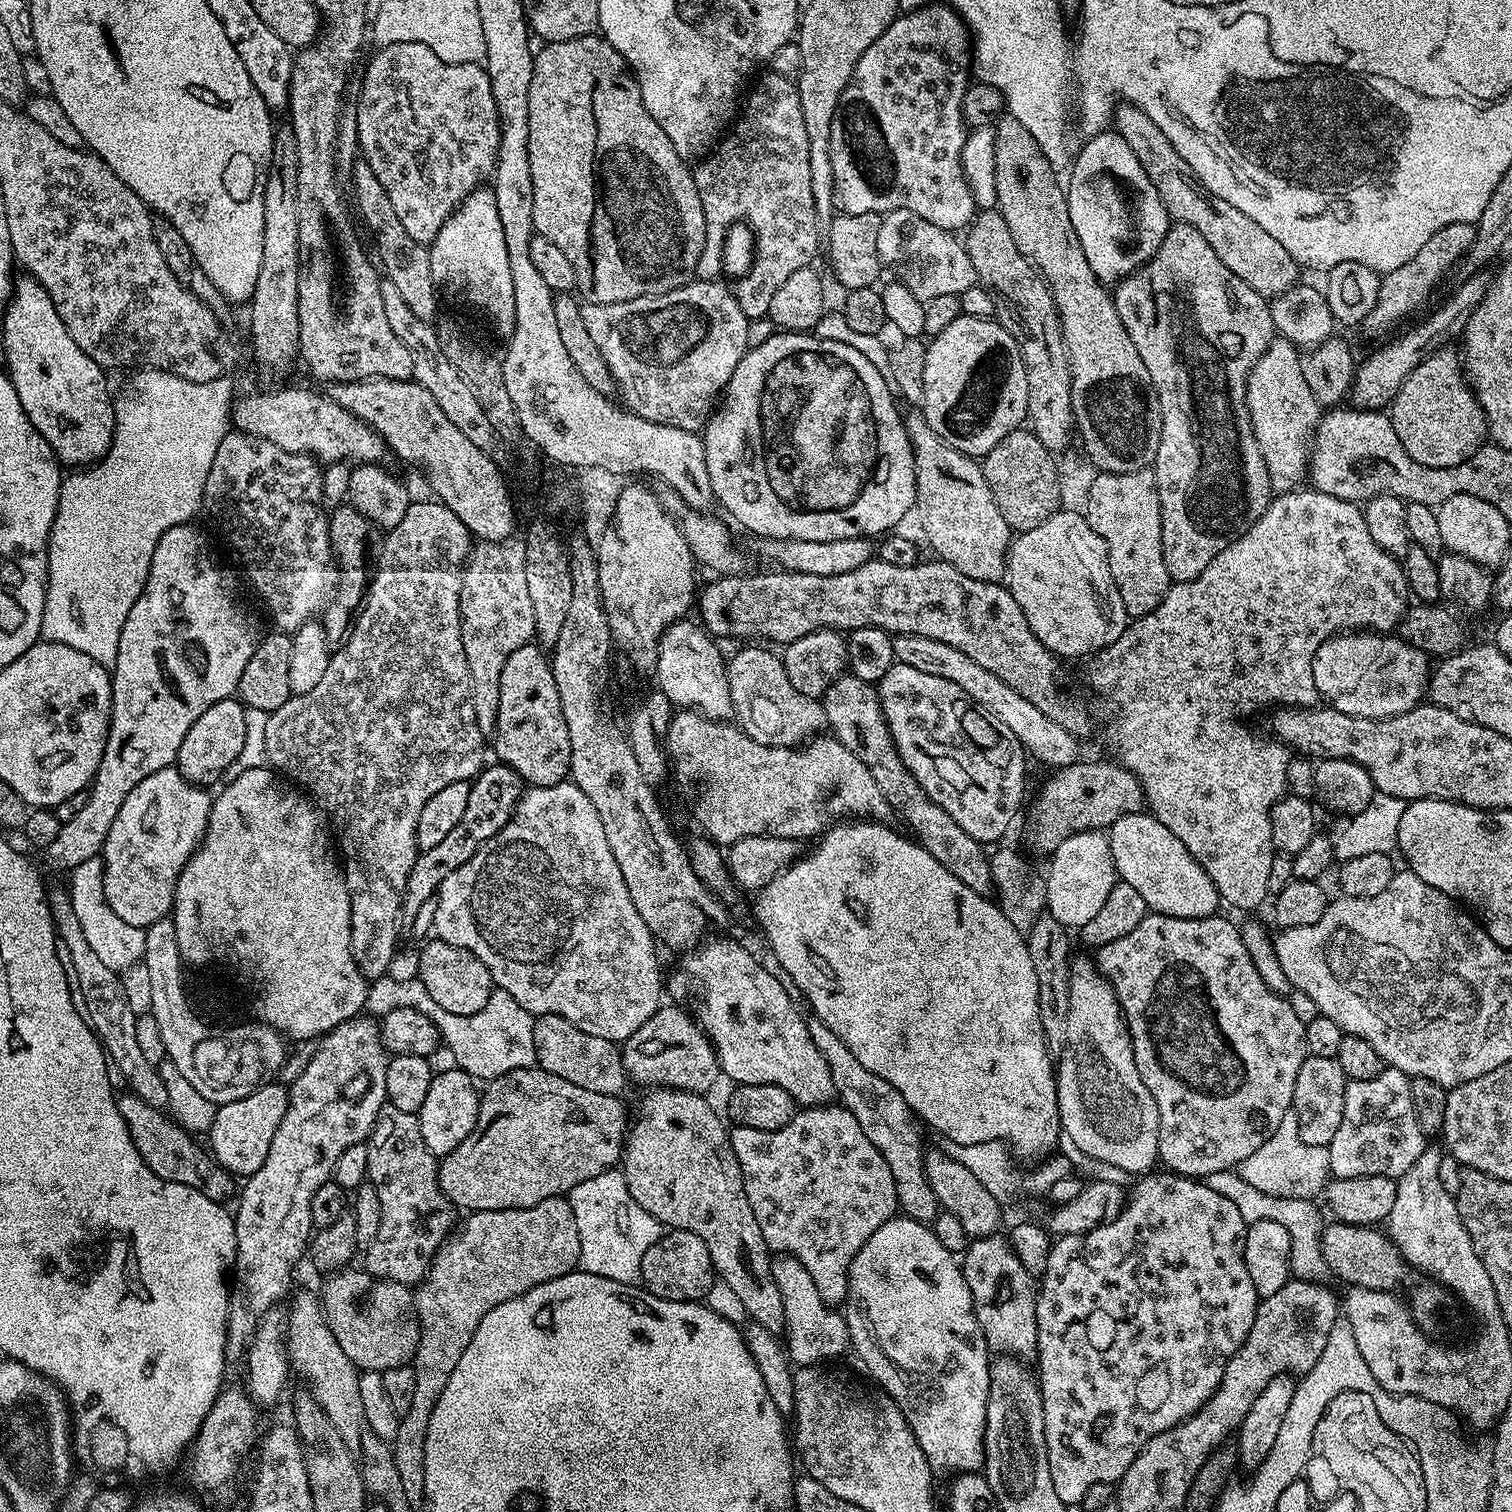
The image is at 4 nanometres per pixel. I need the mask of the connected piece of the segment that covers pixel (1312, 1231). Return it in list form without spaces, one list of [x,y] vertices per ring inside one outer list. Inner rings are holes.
[[[1236,1170],[1210,1174],[1206,1182],[1210,1190],[1222,1194],[1222,1198],[1238,1206],[1238,1214],[1242,1214],[1245,1225],[1265,1220],[1266,1222],[1282,1222],[1282,1226],[1286,1226],[1287,1232],[1290,1233],[1290,1272],[1295,1279],[1317,1282],[1329,1279],[1330,1273],[1320,1250],[1320,1233],[1324,1231],[1325,1221],[1320,1220],[1320,1212],[1315,1208],[1312,1200],[1278,1198],[1274,1194],[1262,1194],[1262,1190],[1250,1186],[1250,1182],[1246,1182]]]

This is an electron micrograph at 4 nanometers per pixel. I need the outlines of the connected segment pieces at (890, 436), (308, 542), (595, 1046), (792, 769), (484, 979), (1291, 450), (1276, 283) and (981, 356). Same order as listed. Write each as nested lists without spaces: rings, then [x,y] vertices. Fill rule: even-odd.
[[[780,330],[763,340],[761,344],[751,345],[745,352],[742,362],[738,362],[718,407],[708,417],[708,422],[702,429],[706,450],[706,474],[710,474],[710,486],[714,486],[716,504],[724,507],[746,531],[753,532],[756,538],[830,542],[832,539],[855,536],[876,538],[881,534],[891,533],[895,529],[892,527],[907,512],[909,515],[916,503],[916,470],[912,443],[904,425],[904,416],[896,409],[895,399],[897,400],[897,397],[885,373],[849,342],[819,340],[815,334]]]
[[[229,430],[222,438],[222,442],[218,446],[218,454],[214,454],[214,463],[210,466],[210,474],[206,474],[203,511],[205,513],[208,511],[212,515],[212,520],[220,527],[221,534],[232,543],[237,558],[244,560],[244,572],[248,575],[248,584],[260,595],[260,600],[264,603],[269,618],[272,619],[273,625],[271,627],[287,634],[295,634],[303,624],[309,623],[313,618],[319,617],[323,613],[338,579],[333,568],[334,557],[330,546],[330,534],[328,533],[329,513],[326,511],[324,495],[322,494],[323,478],[321,465],[313,457],[305,456],[302,452],[287,452],[278,446],[274,446],[274,442],[258,440],[255,436],[248,436],[245,432],[235,430]]]
[[[546,1014],[534,1019],[534,1046],[537,1065],[550,1074],[558,1074],[558,1078],[566,1078],[566,1082],[574,1082],[582,1090],[594,1090],[594,1094],[620,1096],[623,1093],[626,1085],[623,1058],[613,1041],[586,1034],[586,1030],[578,1030],[574,1022],[566,1022],[558,1014]]]
[[[680,710],[668,723],[666,747],[671,771],[674,776],[676,772],[676,784],[685,802],[692,807],[693,818],[721,846],[747,836],[773,836],[807,842],[849,818],[884,822],[889,819],[887,816],[893,815],[892,807],[886,802],[882,790],[878,790],[878,782],[874,782],[874,774],[870,774],[862,758],[846,750],[846,746],[831,734],[817,735],[801,748],[771,748],[762,746],[762,742],[754,742],[751,736],[745,736],[731,723],[717,722],[696,710]]]
[[[432,938],[424,946],[420,952],[418,978],[426,986],[426,994],[430,994],[430,998],[434,998],[434,1002],[438,1002],[442,1010],[450,1010],[450,1014],[478,1014],[478,1010],[486,1006],[486,998],[490,998],[494,991],[490,970],[486,970],[486,966],[482,966],[482,962],[474,958],[474,954],[464,948],[447,944],[445,940]]]
[[[1283,338],[1273,339],[1269,348],[1262,354],[1262,358],[1258,358],[1258,362],[1253,366],[1252,373],[1248,375],[1248,385],[1246,386],[1246,402],[1248,403],[1248,417],[1252,423],[1254,430],[1254,438],[1258,438],[1258,450],[1262,450],[1264,461],[1266,462],[1266,470],[1273,474],[1279,472],[1304,472],[1307,473],[1310,468],[1310,453],[1312,450],[1312,442],[1314,433],[1317,431],[1322,415],[1322,406],[1314,398],[1314,394],[1310,394],[1310,386],[1306,386],[1306,378],[1302,378],[1302,366],[1300,365],[1301,353],[1295,344]]]
[[[1120,102],[1117,105],[1115,131],[1126,138],[1130,150],[1134,150],[1134,158],[1142,162],[1142,170],[1146,170],[1146,178],[1154,182],[1154,190],[1158,190],[1158,198],[1162,198],[1169,217],[1177,224],[1194,226],[1194,230],[1198,230],[1198,234],[1210,242],[1214,254],[1222,258],[1222,266],[1238,274],[1238,278],[1242,278],[1242,282],[1246,282],[1246,286],[1250,286],[1250,290],[1259,296],[1275,298],[1297,287],[1302,268],[1284,241],[1270,238],[1270,234],[1262,230],[1262,226],[1254,222],[1252,216],[1244,213],[1243,208],[1230,206],[1230,202],[1222,202],[1222,198],[1207,192],[1190,166],[1186,166],[1186,158],[1174,150],[1170,137],[1162,134],[1162,130],[1150,122],[1143,110],[1131,102]]]
[[[961,315],[942,334],[931,337],[926,348],[922,411],[934,434],[973,458],[983,458],[1002,438],[1019,429],[1028,415],[1026,366],[1014,338],[995,319]]]

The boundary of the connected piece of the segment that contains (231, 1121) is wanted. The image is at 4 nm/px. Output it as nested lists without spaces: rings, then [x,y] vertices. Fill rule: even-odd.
[[[280,1082],[261,1084],[238,1102],[219,1105],[214,1114],[214,1122],[206,1133],[207,1147],[221,1168],[232,1173],[236,1178],[253,1176],[266,1162],[266,1154],[272,1149],[274,1134],[288,1109],[289,1089]]]

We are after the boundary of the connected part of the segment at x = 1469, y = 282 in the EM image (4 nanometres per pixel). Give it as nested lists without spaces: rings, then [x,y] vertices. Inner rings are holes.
[[[1481,270],[1472,277],[1465,277],[1461,286],[1420,325],[1398,337],[1385,348],[1378,349],[1365,360],[1361,359],[1356,365],[1356,376],[1352,380],[1351,403],[1360,410],[1387,409],[1398,394],[1402,382],[1410,378],[1417,366],[1426,362],[1426,358],[1430,358],[1440,349],[1449,347],[1453,343],[1451,340],[1459,341],[1463,337],[1464,328],[1469,324],[1471,315],[1481,305],[1482,298],[1486,296],[1492,284],[1492,277],[1493,275],[1486,270]]]

